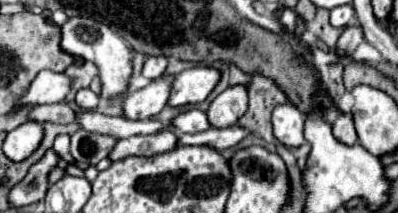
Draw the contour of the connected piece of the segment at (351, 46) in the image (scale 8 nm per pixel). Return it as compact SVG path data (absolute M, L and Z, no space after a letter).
M355 24L355 26L347 26L347 28L343 30L339 42L337 42L337 48L339 48L341 54L345 54L345 56L349 58L349 56L355 52L355 48L357 48L363 40L365 40L365 36L363 36L359 24Z

